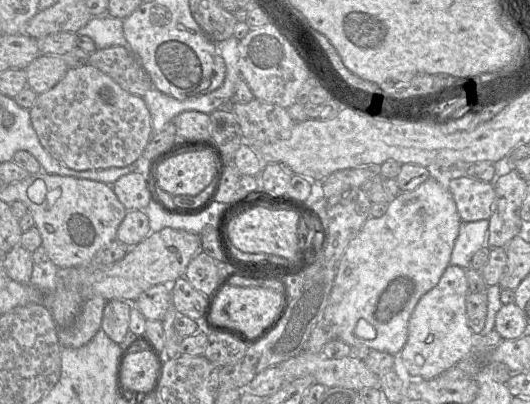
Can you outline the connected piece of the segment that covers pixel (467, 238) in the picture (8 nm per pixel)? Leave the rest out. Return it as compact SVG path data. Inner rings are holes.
M489 220L462 222L451 254L450 265L470 268L474 253L486 246Z

